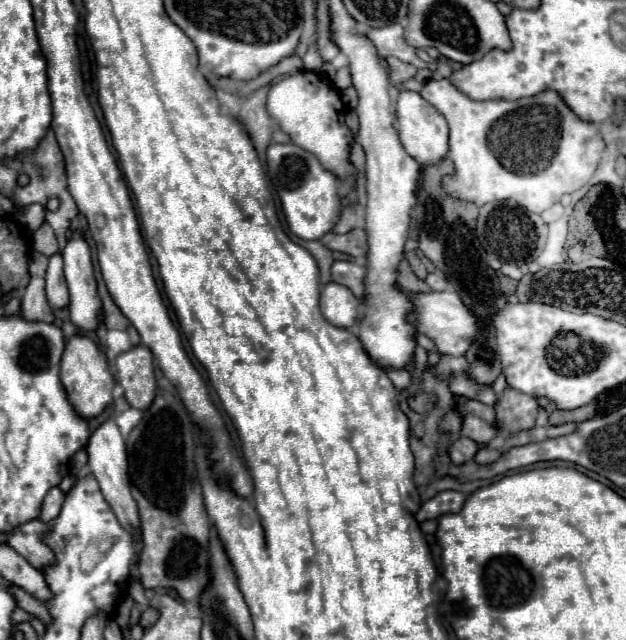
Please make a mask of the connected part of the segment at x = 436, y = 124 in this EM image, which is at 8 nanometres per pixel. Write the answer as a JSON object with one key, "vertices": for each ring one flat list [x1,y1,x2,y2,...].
{"vertices":[[402,89,398,93,398,97,396,97,396,123,398,123,400,141,406,149,406,153,412,155,420,165,438,163,440,159,446,157,446,153,448,153,448,123,438,113,438,109,434,109,432,105,428,105,428,101,424,101,420,97,418,91]]}

